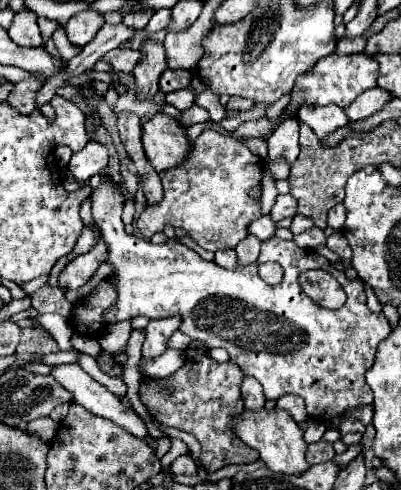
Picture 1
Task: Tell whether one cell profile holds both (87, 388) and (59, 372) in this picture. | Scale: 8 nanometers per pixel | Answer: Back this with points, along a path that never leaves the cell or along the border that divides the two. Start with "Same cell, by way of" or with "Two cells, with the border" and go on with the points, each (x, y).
Same cell, by way of (73, 378)

